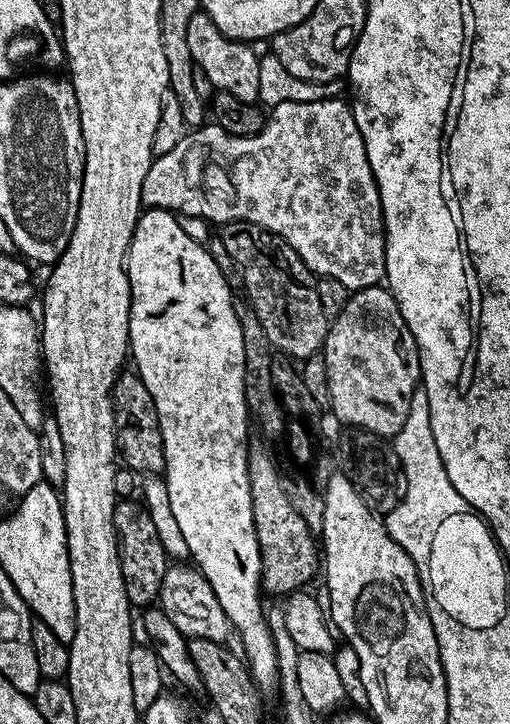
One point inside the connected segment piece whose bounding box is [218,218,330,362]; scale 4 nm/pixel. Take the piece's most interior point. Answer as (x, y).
(282, 289)

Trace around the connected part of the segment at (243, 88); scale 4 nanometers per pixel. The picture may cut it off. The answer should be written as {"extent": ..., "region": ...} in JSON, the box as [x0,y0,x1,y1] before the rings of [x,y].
{"extent":[186,10,260,103],"region":[[[198,10],[190,18],[190,26],[186,29],[186,42],[190,45],[192,61],[210,78],[216,92],[234,94],[234,98],[242,98],[242,102],[257,103],[260,98],[258,90],[258,66],[260,57],[252,49],[251,43],[243,40],[231,40],[214,26],[211,18]]]}

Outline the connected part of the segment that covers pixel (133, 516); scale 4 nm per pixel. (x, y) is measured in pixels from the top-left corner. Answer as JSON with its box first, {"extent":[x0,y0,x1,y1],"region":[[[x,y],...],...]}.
{"extent":[114,498,170,610],"region":[[[120,498],[114,510],[114,530],[118,558],[122,566],[122,582],[126,586],[126,598],[133,609],[143,610],[157,603],[160,587],[164,581],[164,572],[170,567],[170,559],[164,553],[162,533],[154,530],[154,521],[150,518],[145,505],[135,504],[132,498]]]}

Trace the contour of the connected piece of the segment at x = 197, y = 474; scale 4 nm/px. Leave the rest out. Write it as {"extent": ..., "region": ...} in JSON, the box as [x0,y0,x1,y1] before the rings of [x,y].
{"extent":[128,208,279,697],"region":[[[160,208],[141,211],[136,221],[128,247],[128,281],[132,287],[130,360],[136,363],[134,371],[146,382],[146,390],[150,390],[150,398],[154,398],[158,410],[164,443],[162,479],[168,487],[167,511],[171,523],[172,520],[176,523],[191,563],[200,569],[206,582],[210,582],[235,635],[240,635],[243,659],[261,697],[275,697],[279,686],[278,654],[265,620],[265,609],[260,609],[260,547],[248,477],[250,417],[244,401],[244,347],[242,326],[232,305],[232,291],[207,247],[194,242],[171,211]]]}

